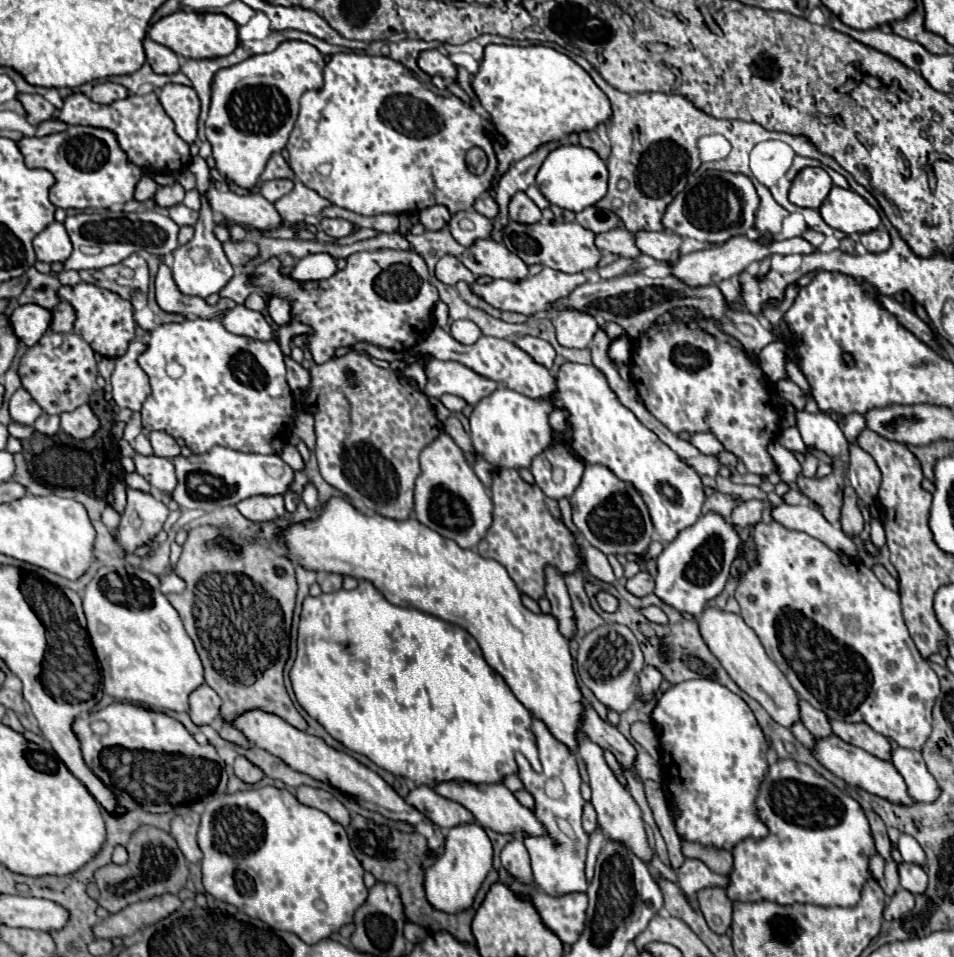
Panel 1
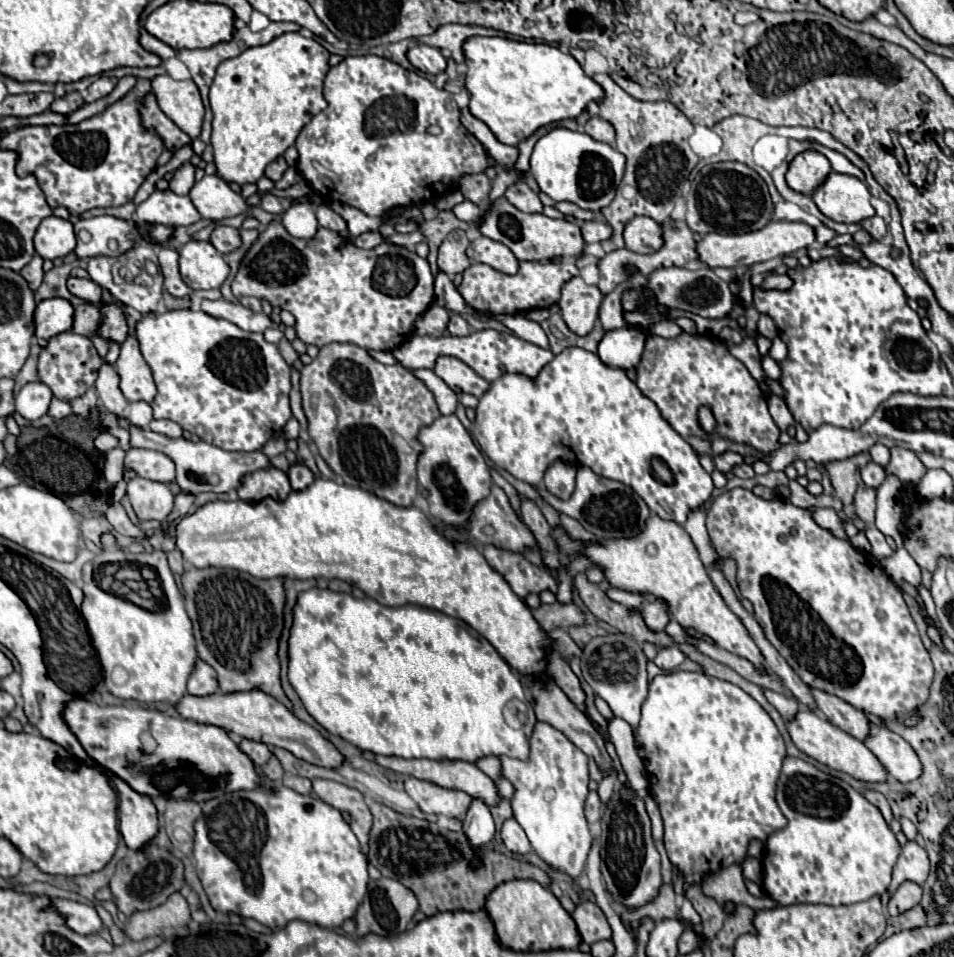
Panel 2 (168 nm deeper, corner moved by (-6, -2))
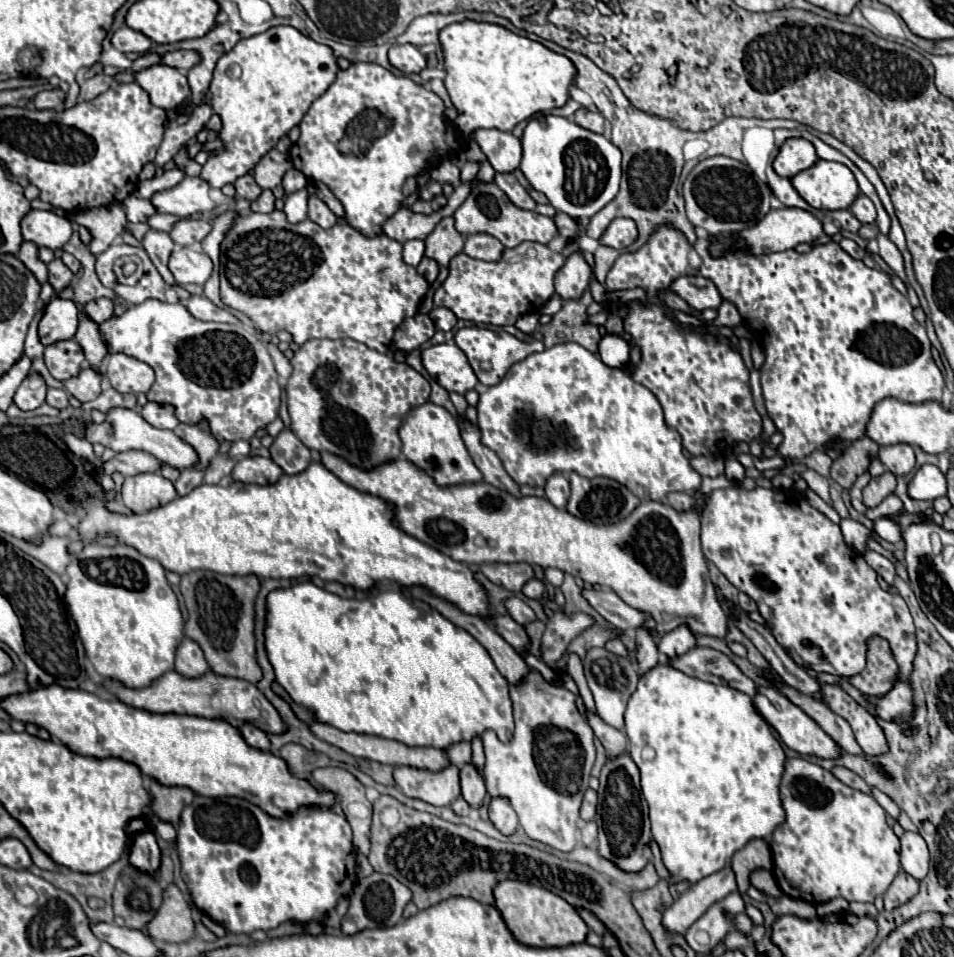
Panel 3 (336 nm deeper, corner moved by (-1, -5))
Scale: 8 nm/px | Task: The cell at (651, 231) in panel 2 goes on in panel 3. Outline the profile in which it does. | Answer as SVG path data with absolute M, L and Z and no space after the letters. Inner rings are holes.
M617 217L617 221L609 223L609 229L599 237L599 245L613 247L623 251L623 247L629 247L637 239L637 227L633 221Z

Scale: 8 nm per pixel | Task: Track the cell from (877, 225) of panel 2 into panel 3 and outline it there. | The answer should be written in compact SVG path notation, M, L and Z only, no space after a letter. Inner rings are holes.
M857 195L857 201L849 205L849 211L861 221L861 223L875 223L875 205L867 195Z

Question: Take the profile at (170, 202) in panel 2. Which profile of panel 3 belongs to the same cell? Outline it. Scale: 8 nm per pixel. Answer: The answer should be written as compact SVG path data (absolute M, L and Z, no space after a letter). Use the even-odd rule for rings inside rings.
M135 195L125 197L125 201L121 201L121 205L125 207L127 219L133 221L133 223L145 221L149 215L155 213L155 209L153 209L153 205L149 203L149 199L139 199L139 197L135 197Z

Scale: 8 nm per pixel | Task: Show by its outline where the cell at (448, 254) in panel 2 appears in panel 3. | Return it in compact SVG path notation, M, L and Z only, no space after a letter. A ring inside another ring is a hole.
M443 217L425 237L425 255L447 267L449 261L463 251L463 235L455 229L453 217Z

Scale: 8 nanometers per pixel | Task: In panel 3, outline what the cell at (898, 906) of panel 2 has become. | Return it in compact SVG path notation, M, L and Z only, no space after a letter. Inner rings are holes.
M899 871L897 877L893 879L891 887L884 894L884 909L893 910L899 905L903 905L905 901L909 901L917 893L919 893L919 881L909 877L909 873Z

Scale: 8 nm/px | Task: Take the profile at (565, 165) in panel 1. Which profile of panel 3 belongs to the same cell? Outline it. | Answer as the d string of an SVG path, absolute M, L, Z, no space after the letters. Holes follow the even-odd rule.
M551 113L529 119L521 145L523 157L519 169L525 173L531 187L545 193L557 211L563 211L573 219L593 217L619 191L621 151L603 135L579 127L571 119Z

